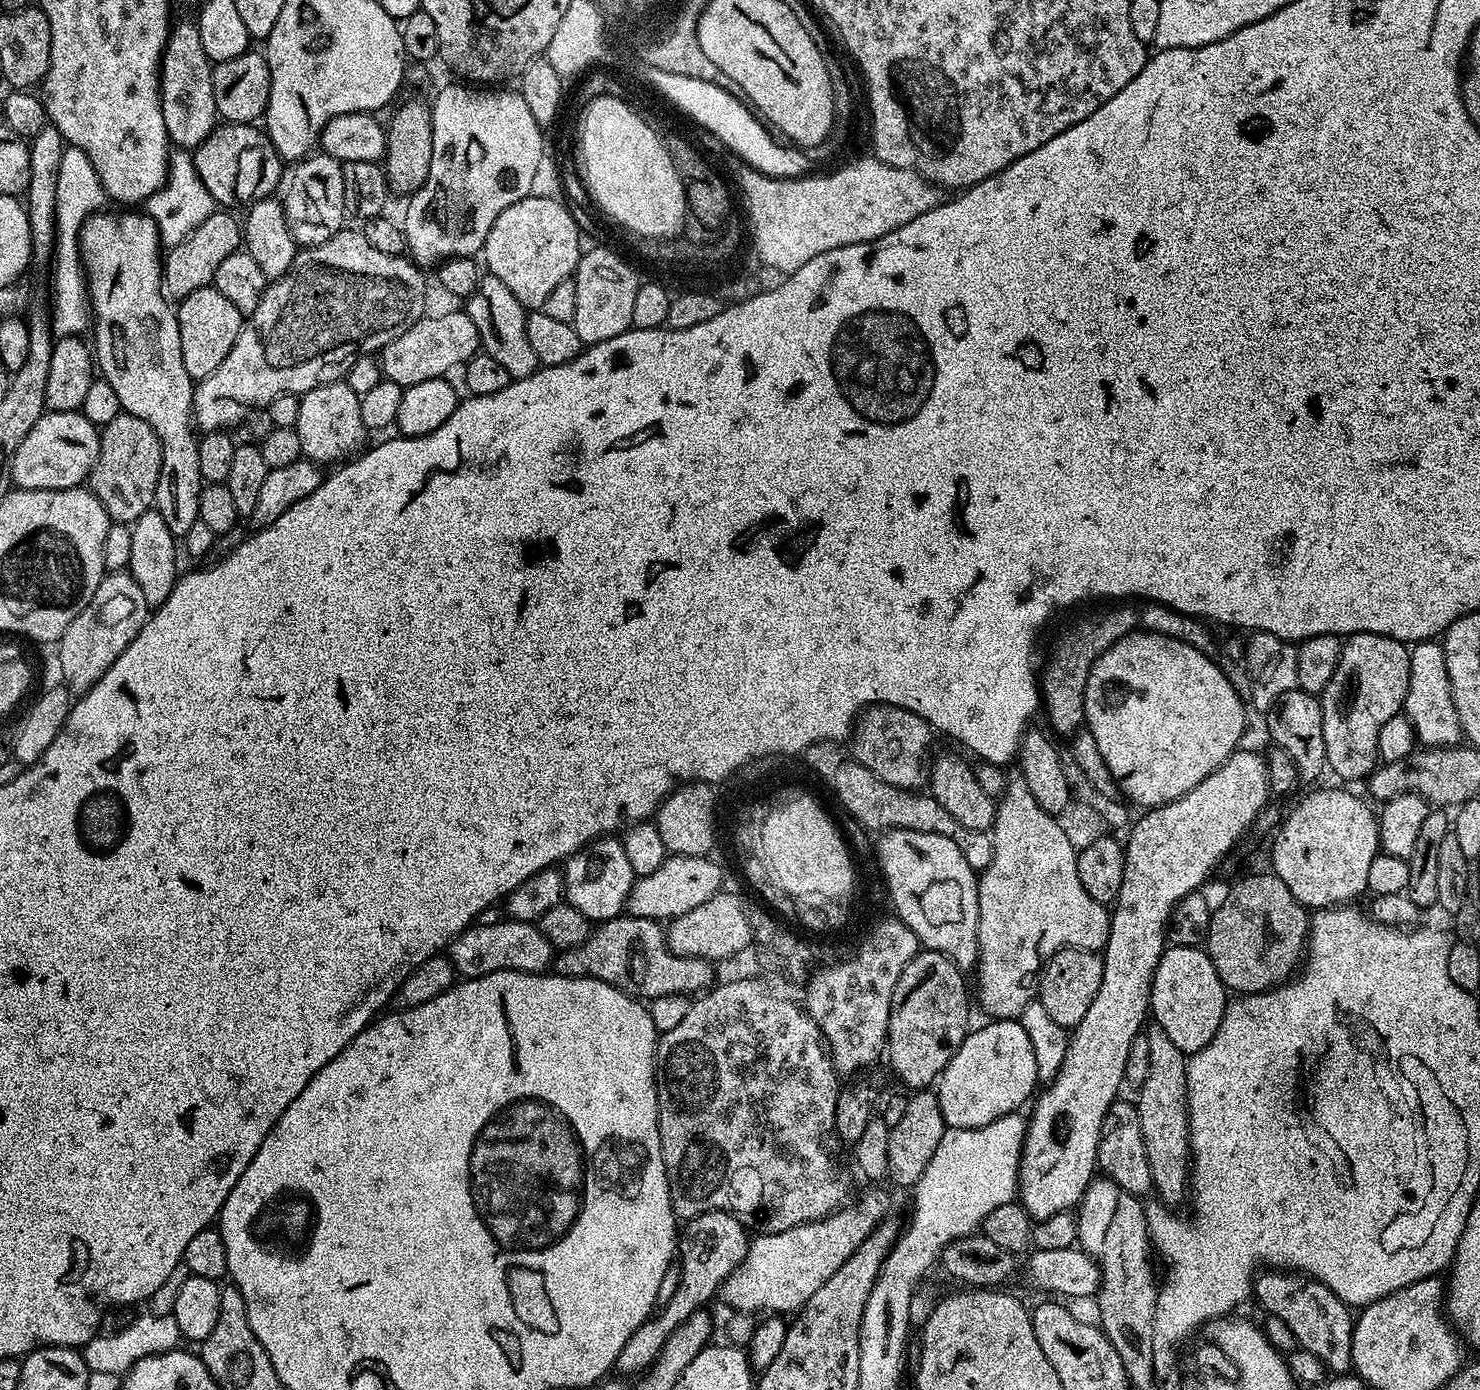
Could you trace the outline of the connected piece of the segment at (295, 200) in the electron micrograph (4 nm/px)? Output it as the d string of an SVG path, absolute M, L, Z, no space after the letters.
M309 154L295 165L292 181L283 189L282 203L290 234L297 245L321 244L345 227L344 195L342 194L343 163L323 154Z

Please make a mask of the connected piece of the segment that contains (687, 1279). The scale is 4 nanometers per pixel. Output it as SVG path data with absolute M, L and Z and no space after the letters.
M703 1212L687 1221L678 1236L678 1268L680 1264L684 1273L672 1297L663 1301L664 1309L662 1304L659 1311L630 1334L630 1342L626 1342L626 1346L622 1346L622 1354L618 1354L616 1368L640 1374L655 1363L670 1334L695 1311L703 1309L708 1304L707 1300L719 1293L725 1278L737 1268L742 1258L746 1258L749 1239L750 1232L743 1219L730 1212Z

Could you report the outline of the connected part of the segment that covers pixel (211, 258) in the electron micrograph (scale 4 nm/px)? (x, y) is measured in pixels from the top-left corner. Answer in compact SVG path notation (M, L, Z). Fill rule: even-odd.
M217 210L202 222L182 242L167 249L163 257L164 279L162 287L173 301L185 300L194 290L202 290L212 284L214 274L218 274L218 266L230 254L234 254L242 244L242 224L239 219L228 213L228 210Z

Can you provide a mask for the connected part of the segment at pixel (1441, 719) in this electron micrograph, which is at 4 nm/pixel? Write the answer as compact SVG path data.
M1431 639L1421 640L1411 645L1410 686L1404 699L1402 712L1411 722L1417 741L1425 749L1447 748L1461 743L1460 715L1448 681L1443 643Z

